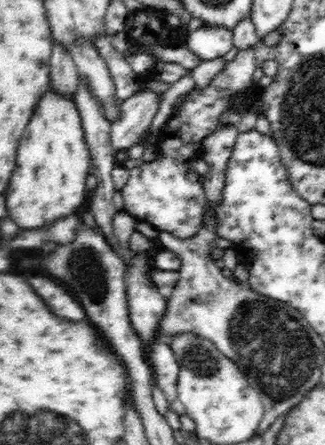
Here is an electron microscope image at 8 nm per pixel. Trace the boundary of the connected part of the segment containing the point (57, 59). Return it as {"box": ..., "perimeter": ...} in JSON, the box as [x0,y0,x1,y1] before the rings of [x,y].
{"box":[50,41,80,98],"perimeter":[[[57,41],[53,43],[53,52],[50,59],[50,86],[55,93],[61,93],[63,97],[74,98],[80,78],[78,70],[70,57],[65,53]]]}

